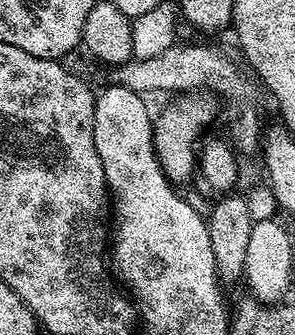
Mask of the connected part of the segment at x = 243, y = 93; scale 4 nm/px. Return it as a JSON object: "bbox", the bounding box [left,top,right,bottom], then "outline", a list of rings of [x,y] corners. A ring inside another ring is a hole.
{"bbox":[113,44,264,155],"outline":[[[175,44],[167,48],[160,56],[152,56],[151,58],[143,58],[141,60],[131,60],[121,63],[117,67],[118,70],[114,74],[113,81],[117,85],[124,88],[132,88],[132,92],[143,96],[150,96],[153,90],[178,90],[174,92],[198,92],[201,86],[206,90],[215,90],[218,94],[234,94],[234,119],[230,122],[230,135],[228,141],[239,155],[245,154],[257,155],[260,150],[260,143],[264,138],[264,125],[262,126],[262,118],[258,115],[256,107],[250,103],[250,82],[244,75],[238,74],[238,70],[234,67],[234,62],[226,54],[221,54],[214,46],[181,46]]]}

